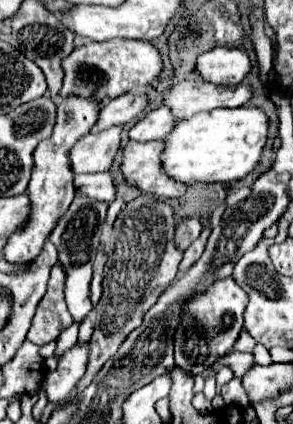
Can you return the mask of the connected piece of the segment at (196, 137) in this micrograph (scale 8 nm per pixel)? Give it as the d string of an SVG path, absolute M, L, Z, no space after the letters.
M254 105L230 109L220 107L210 113L192 115L176 123L172 135L166 137L166 151L162 163L166 173L178 181L192 183L230 183L244 179L254 171L262 157L262 149L268 139L268 117Z

